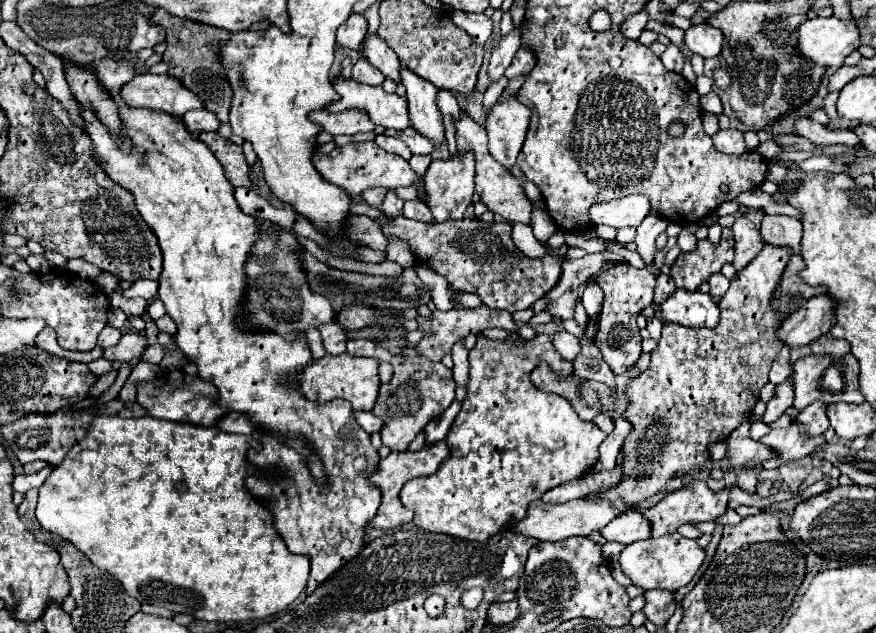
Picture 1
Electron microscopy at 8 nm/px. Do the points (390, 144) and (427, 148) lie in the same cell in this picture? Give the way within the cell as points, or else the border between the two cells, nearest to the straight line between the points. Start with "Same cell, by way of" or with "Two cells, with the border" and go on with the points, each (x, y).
Two cells, with the border (385, 133), (386, 135), (401, 139), (408, 146), (408, 149), (412, 152), (412, 155)

